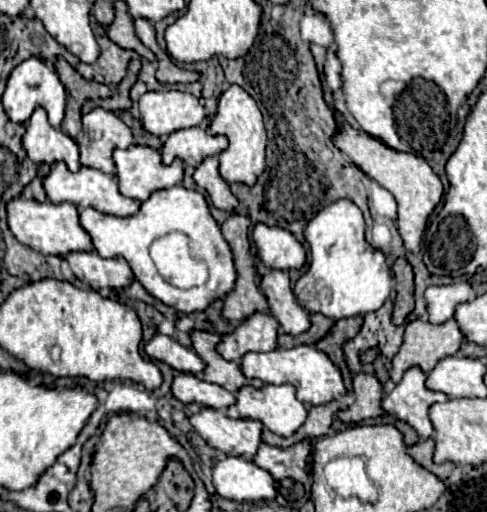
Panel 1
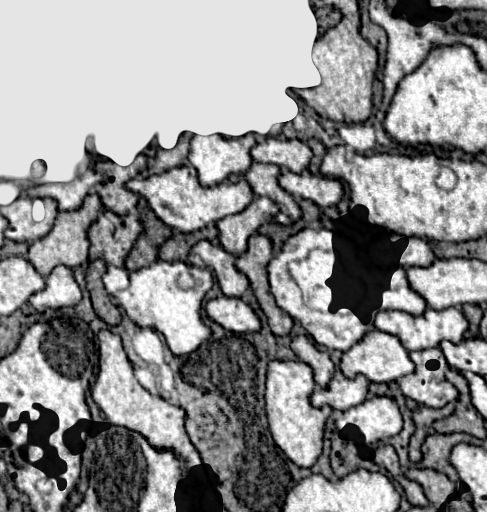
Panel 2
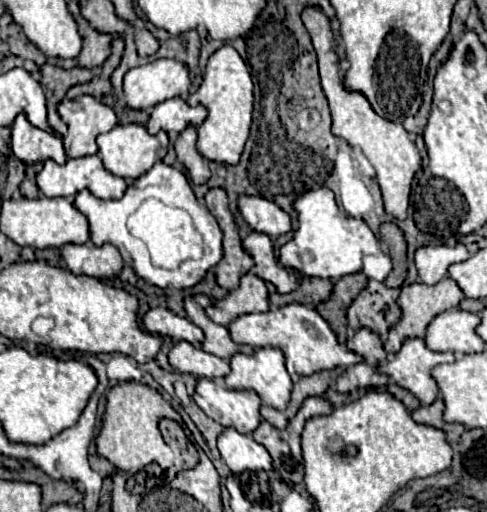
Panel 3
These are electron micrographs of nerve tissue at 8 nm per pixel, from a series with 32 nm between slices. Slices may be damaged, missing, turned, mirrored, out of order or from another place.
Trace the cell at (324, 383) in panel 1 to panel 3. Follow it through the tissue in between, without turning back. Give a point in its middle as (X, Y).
(304, 336)

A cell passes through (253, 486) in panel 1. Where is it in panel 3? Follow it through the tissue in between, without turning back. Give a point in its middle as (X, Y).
(238, 450)

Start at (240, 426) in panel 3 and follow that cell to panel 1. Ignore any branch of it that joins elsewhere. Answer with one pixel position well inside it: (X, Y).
(237, 437)

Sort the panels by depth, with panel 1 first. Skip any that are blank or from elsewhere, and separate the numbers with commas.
1, 2, 3

